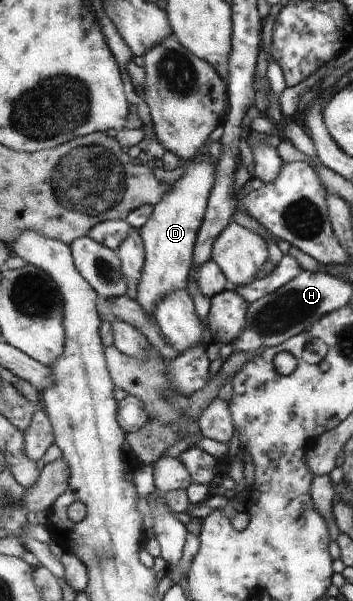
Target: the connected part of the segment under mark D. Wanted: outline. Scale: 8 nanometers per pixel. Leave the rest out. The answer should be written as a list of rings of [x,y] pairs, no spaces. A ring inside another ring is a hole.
[[[209,155],[186,164],[186,170],[179,180],[170,188],[170,194],[154,205],[154,212],[148,222],[139,228],[140,238],[144,244],[145,261],[136,286],[136,302],[154,318],[156,306],[168,294],[177,290],[186,290],[189,285],[193,266],[193,250],[196,248],[197,236],[204,224],[209,197],[216,182],[216,160]]]

